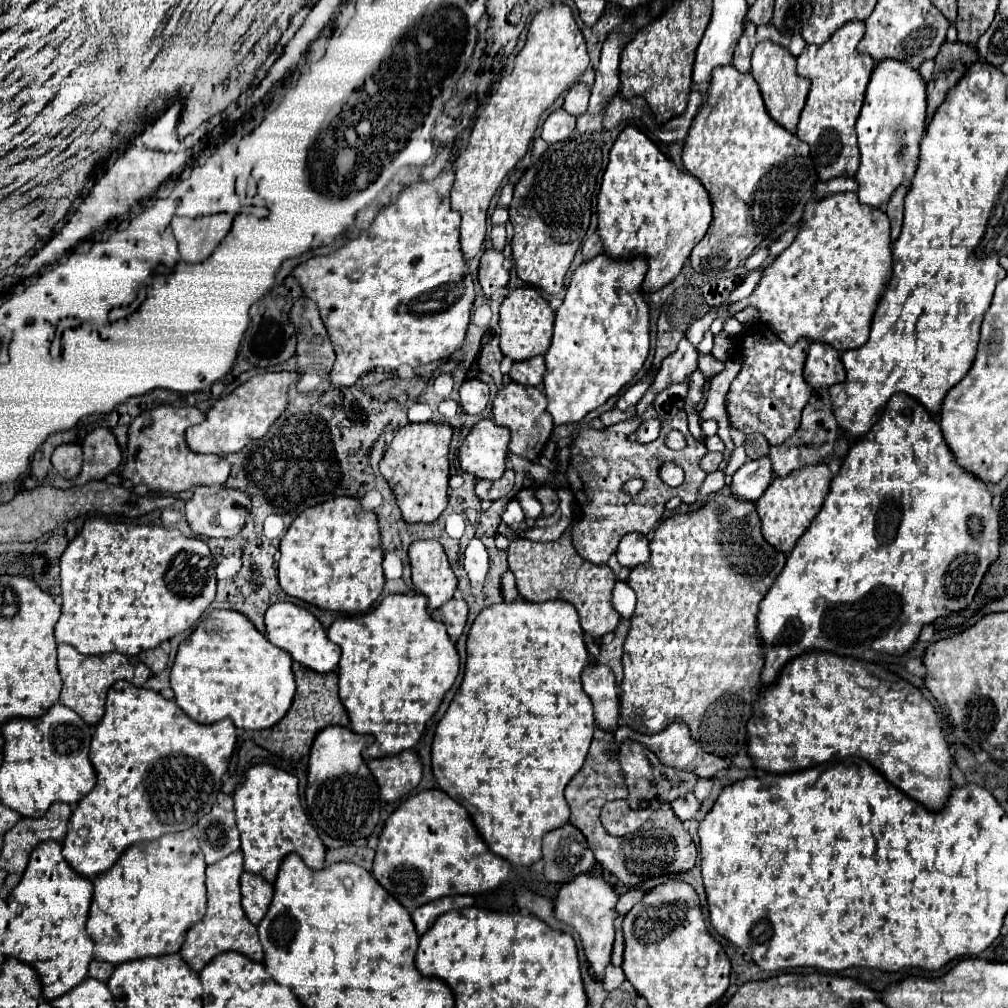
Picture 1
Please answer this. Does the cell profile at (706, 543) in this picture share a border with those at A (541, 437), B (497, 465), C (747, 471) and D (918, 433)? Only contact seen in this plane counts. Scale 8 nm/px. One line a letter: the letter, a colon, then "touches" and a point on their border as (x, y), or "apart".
A: apart
B: apart
C: touches (739, 499)
D: touches (756, 621)

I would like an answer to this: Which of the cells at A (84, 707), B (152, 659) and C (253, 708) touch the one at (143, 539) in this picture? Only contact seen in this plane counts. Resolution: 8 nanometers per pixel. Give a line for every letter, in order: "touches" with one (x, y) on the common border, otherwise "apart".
A: touches (95, 654)
B: touches (148, 649)
C: touches (202, 617)

